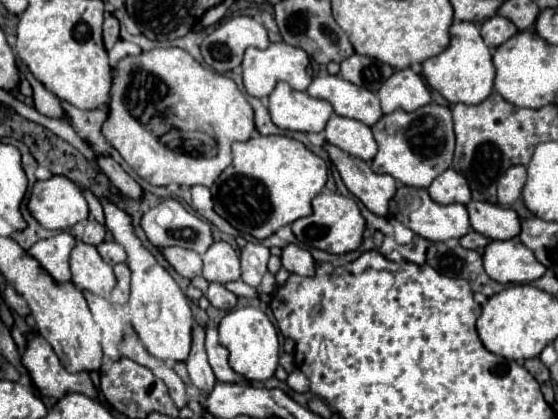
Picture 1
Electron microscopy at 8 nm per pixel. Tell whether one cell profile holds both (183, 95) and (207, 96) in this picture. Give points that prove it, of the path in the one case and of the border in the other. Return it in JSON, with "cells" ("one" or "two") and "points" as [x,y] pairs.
{"cells":"one","points":[[188,88]]}

